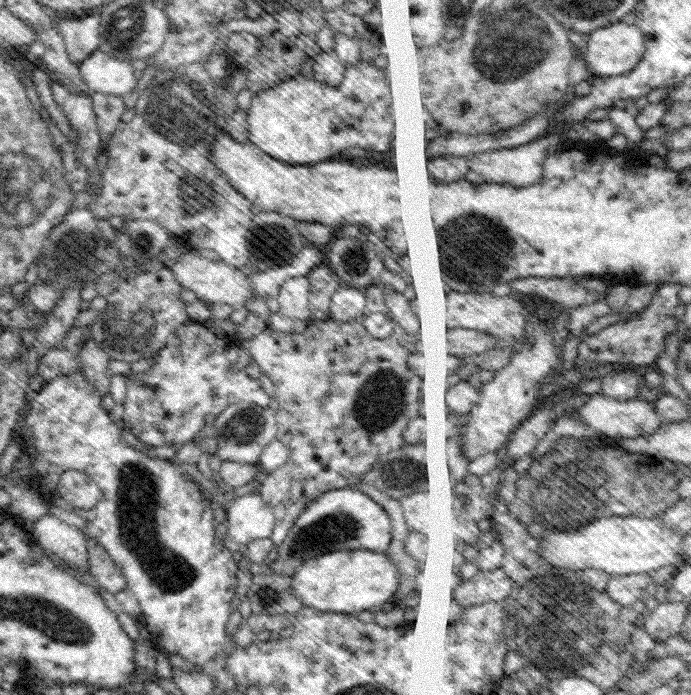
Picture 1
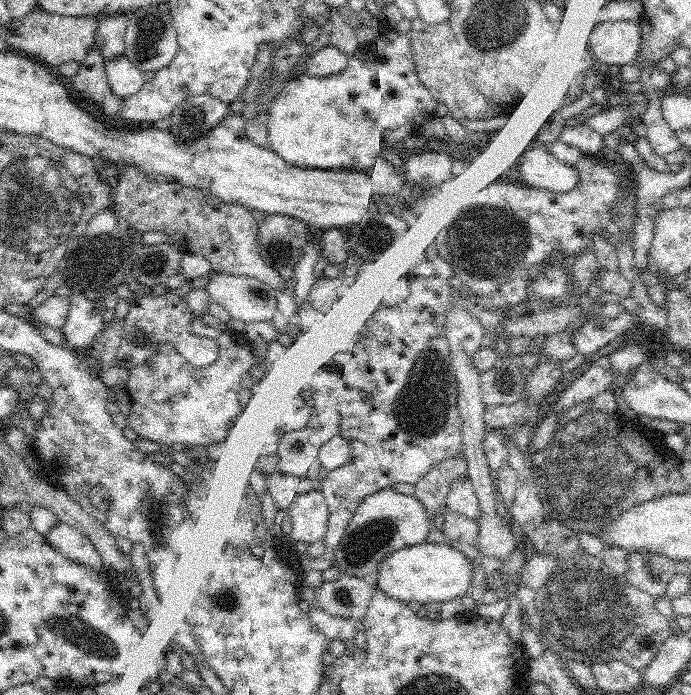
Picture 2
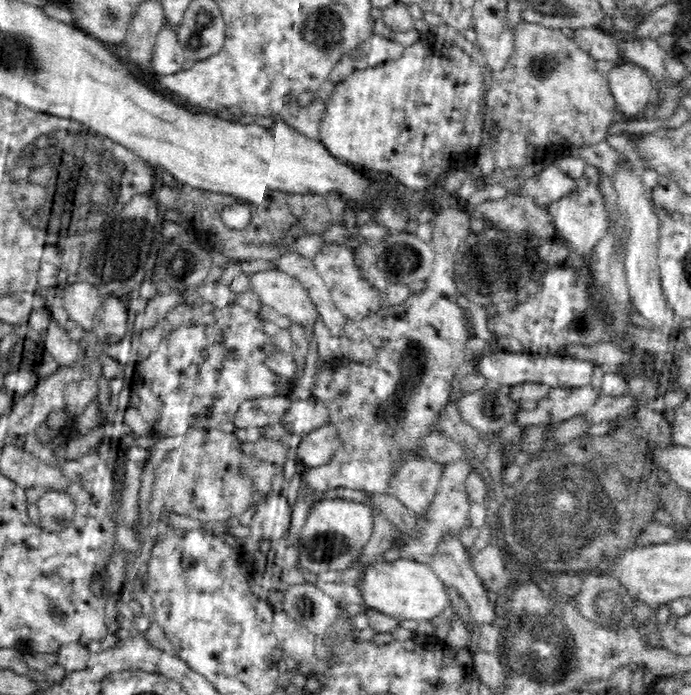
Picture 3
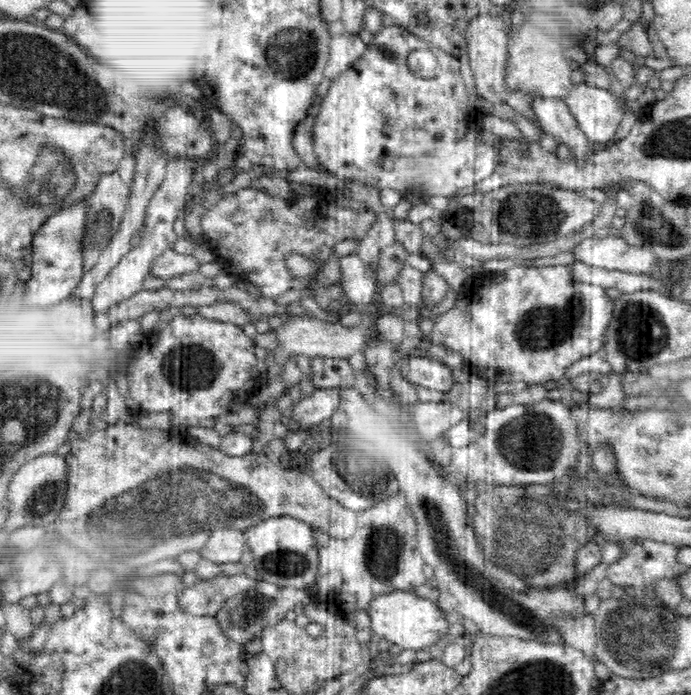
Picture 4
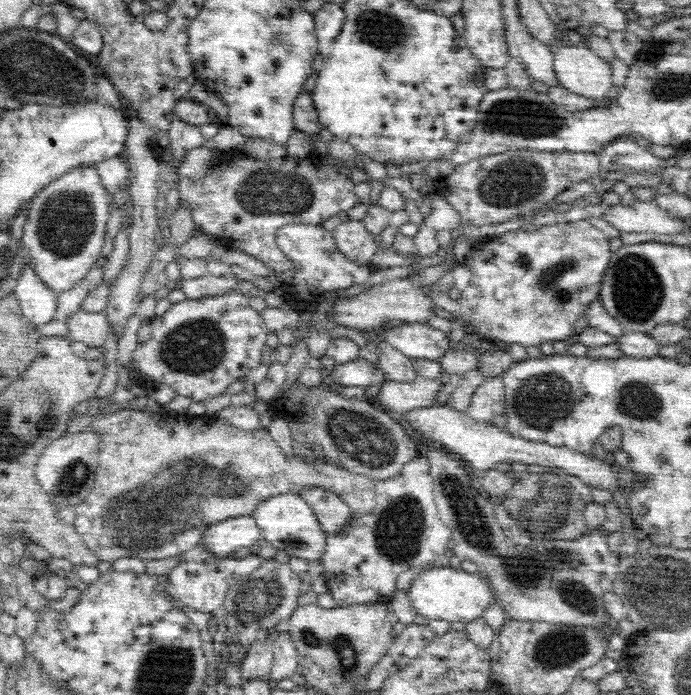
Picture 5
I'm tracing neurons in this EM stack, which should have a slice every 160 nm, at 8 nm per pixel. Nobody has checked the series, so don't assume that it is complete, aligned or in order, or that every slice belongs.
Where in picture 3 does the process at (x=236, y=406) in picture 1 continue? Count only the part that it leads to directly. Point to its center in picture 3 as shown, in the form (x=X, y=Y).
(x=304, y=416)

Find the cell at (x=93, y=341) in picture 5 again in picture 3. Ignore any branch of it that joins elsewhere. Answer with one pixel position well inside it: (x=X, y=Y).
(x=82, y=302)

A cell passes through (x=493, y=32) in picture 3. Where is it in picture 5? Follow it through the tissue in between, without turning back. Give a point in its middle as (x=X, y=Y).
(x=485, y=36)

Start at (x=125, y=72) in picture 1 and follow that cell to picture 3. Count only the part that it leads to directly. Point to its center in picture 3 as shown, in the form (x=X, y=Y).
(x=168, y=58)

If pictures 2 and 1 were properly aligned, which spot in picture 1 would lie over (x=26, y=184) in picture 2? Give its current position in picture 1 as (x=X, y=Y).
(x=7, y=168)

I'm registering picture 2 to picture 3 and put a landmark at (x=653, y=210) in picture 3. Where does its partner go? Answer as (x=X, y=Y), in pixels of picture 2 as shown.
(x=644, y=165)

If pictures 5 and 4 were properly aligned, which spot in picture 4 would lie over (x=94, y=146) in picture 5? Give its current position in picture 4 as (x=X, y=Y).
(x=101, y=156)

